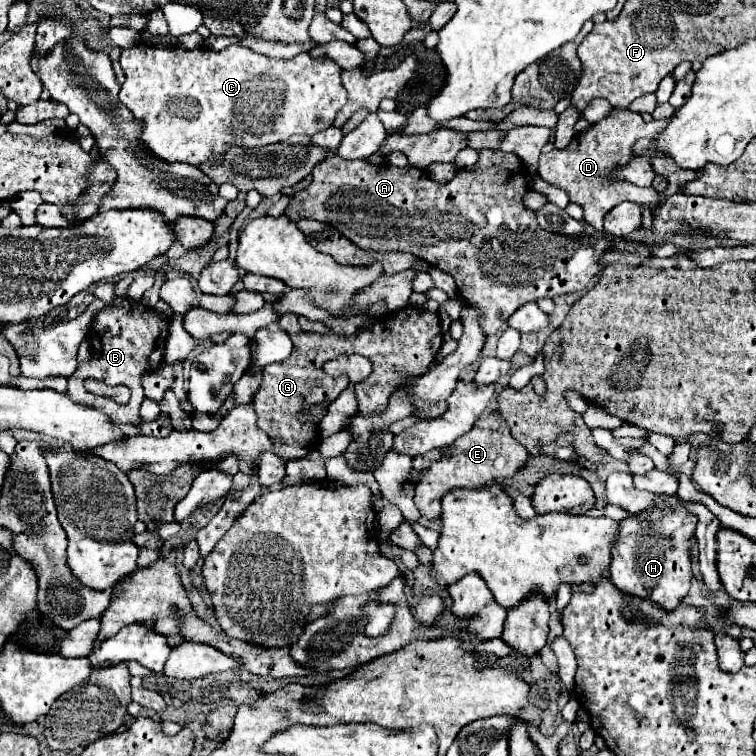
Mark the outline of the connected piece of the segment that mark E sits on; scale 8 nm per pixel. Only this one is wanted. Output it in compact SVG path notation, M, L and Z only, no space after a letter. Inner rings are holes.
M491 410L487 420L477 420L475 426L461 438L457 438L449 450L435 448L427 452L427 456L413 458L413 466L421 466L421 474L415 486L415 506L427 518L439 518L441 512L441 494L451 488L479 488L487 486L495 478L513 476L517 468L527 462L529 454L525 446L521 446L509 432L509 426L501 412Z

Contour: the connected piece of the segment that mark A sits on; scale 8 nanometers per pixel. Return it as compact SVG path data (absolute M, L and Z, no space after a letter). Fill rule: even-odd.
M479 150L477 164L459 168L453 180L445 184L433 180L427 172L413 166L371 166L365 160L345 160L335 154L313 168L313 182L305 190L293 194L293 204L285 216L289 216L293 222L301 218L329 222L361 250L409 252L451 274L455 278L459 298L479 310L483 334L493 336L523 304L583 290L587 282L599 274L601 254L607 248L607 242L603 240L605 234L597 232L593 226L589 226L589 242L585 240L585 250L575 242L569 242L569 238L539 236L537 216L523 204L527 190L529 172L521 158L501 150Z

